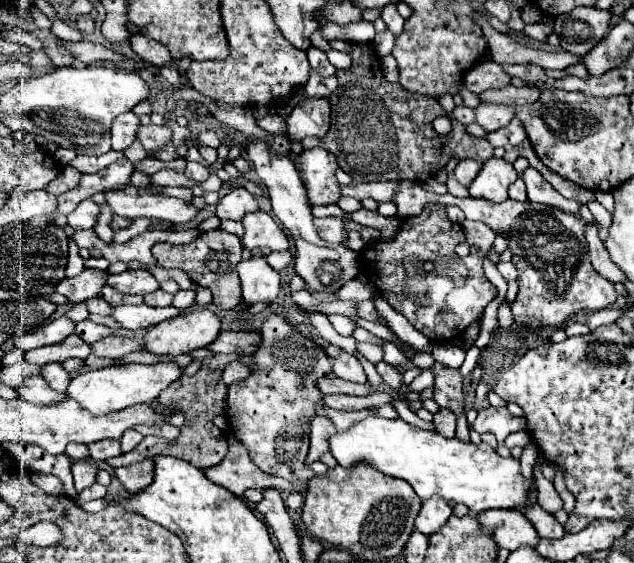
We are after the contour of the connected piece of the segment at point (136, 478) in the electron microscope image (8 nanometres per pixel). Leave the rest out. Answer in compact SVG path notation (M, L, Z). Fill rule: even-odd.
M147 459L141 463L129 465L129 467L119 467L119 469L115 469L115 475L123 483L123 487L133 495L133 493L139 493L141 489L145 489L147 485L151 485L153 469L155 469L155 463L151 459Z

